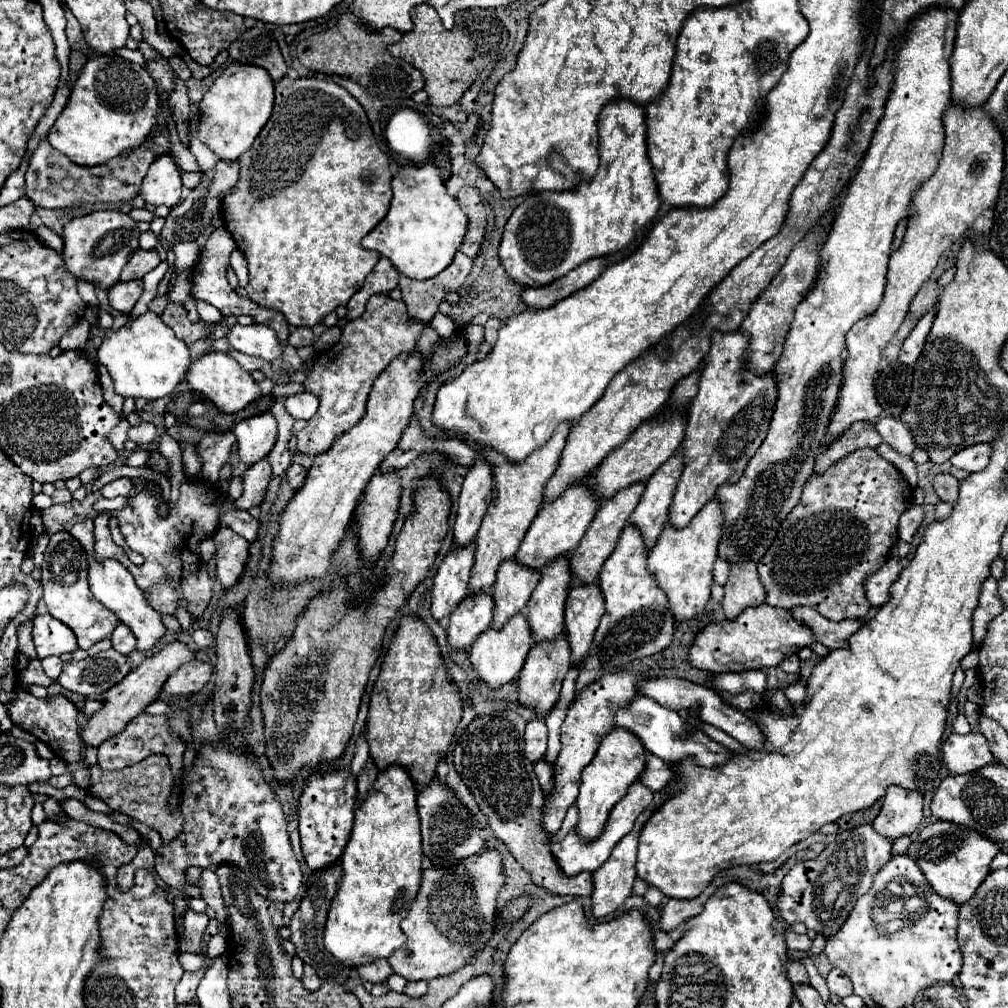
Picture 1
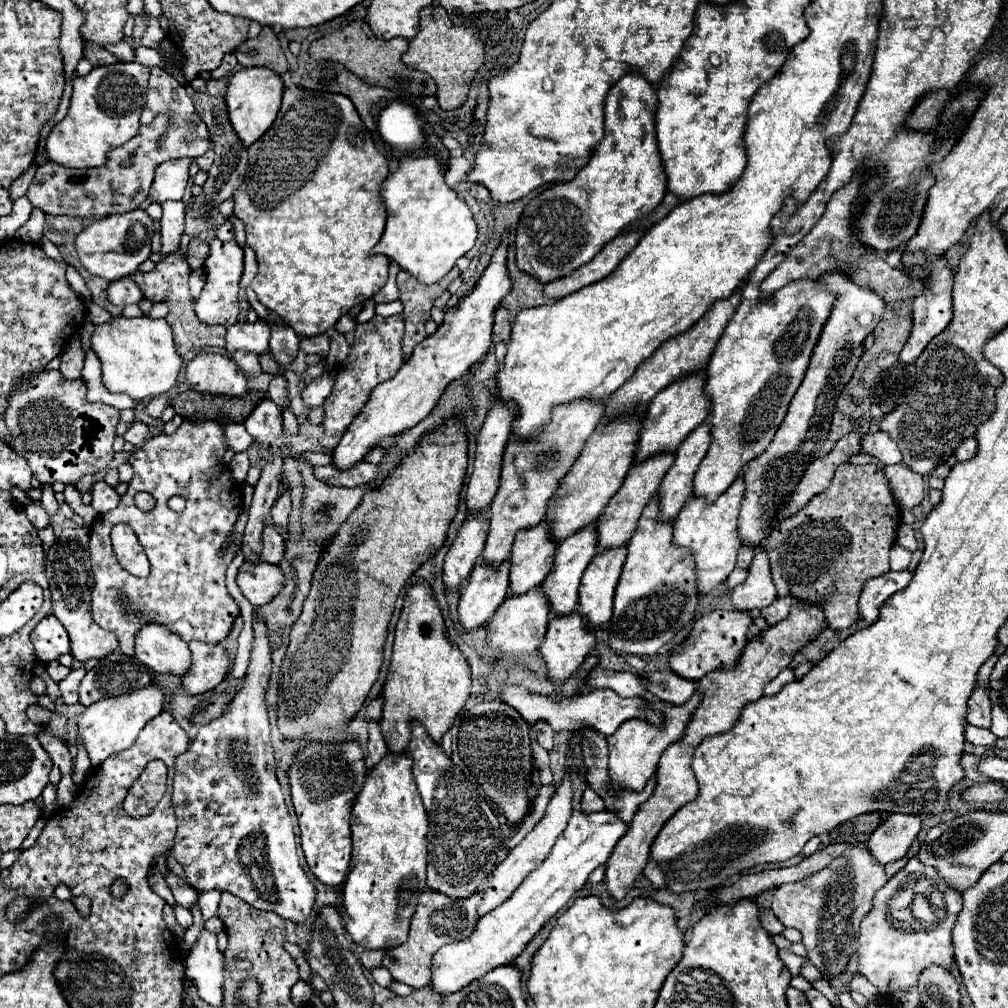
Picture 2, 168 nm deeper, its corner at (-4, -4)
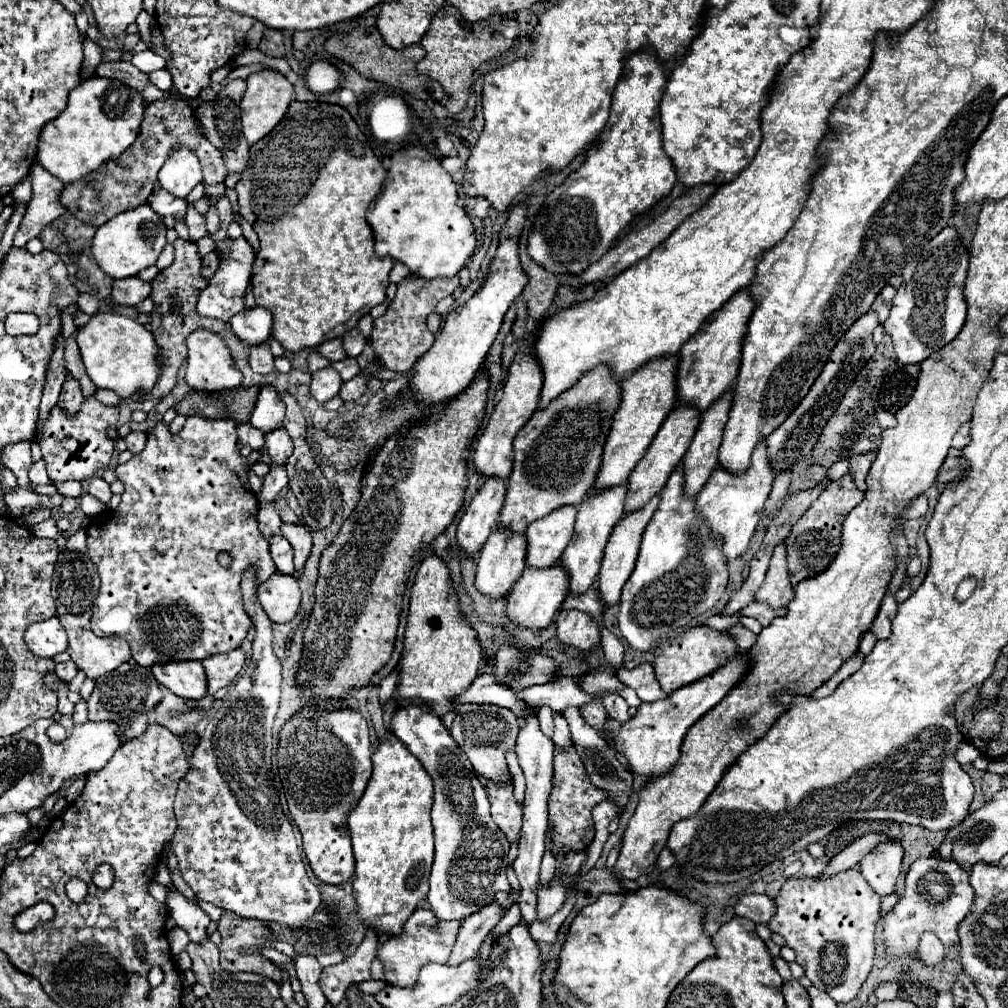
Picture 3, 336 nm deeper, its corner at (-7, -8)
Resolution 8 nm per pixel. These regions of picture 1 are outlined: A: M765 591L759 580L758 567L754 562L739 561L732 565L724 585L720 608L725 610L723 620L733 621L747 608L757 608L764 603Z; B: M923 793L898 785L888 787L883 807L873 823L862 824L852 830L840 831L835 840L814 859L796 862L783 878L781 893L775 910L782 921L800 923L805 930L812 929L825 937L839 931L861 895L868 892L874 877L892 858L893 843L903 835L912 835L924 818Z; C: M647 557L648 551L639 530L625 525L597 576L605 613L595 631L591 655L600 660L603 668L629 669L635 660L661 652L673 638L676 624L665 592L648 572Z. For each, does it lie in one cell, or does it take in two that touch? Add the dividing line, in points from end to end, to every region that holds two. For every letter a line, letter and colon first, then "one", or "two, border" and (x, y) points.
A: one
B: two, border (872, 823), (871, 825), (880, 834), (893, 841)
C: one

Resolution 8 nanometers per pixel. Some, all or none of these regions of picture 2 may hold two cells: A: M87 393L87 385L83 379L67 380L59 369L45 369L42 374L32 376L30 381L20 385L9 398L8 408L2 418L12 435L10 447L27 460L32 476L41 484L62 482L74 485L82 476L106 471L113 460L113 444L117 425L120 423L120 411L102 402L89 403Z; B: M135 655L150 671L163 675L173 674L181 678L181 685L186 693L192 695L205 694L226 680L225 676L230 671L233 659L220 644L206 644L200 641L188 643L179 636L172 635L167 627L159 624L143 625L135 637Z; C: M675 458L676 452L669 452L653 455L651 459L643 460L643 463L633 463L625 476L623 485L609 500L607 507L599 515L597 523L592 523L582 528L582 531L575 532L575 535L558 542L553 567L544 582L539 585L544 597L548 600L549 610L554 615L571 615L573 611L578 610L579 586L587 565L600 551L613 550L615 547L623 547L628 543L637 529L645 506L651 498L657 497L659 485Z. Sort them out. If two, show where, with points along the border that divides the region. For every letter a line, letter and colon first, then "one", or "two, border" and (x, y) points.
A: one
B: two, border (188, 643), (191, 663), (190, 667), (182, 675), (182, 679)
C: two, border (596, 523), (596, 546), (600, 550)

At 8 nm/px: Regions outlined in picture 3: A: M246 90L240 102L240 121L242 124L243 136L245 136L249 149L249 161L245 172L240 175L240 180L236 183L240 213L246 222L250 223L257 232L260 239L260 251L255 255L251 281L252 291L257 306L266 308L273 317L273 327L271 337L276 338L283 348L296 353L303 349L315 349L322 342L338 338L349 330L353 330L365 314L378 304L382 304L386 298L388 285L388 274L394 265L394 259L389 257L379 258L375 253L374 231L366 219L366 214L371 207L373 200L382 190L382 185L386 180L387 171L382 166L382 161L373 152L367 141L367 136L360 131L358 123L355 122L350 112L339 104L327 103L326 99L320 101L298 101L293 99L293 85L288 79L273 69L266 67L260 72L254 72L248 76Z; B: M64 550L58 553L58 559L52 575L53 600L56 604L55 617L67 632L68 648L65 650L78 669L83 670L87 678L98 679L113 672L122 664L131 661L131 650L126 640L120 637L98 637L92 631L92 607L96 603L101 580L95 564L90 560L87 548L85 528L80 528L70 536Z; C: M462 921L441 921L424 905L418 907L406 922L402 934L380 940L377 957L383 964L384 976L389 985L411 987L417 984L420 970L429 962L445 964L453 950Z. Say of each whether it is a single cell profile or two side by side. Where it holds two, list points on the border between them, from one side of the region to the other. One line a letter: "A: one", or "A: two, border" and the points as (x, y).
A: two, border (293, 99), (281, 119), (266, 135), (251, 145)
B: one
C: one

